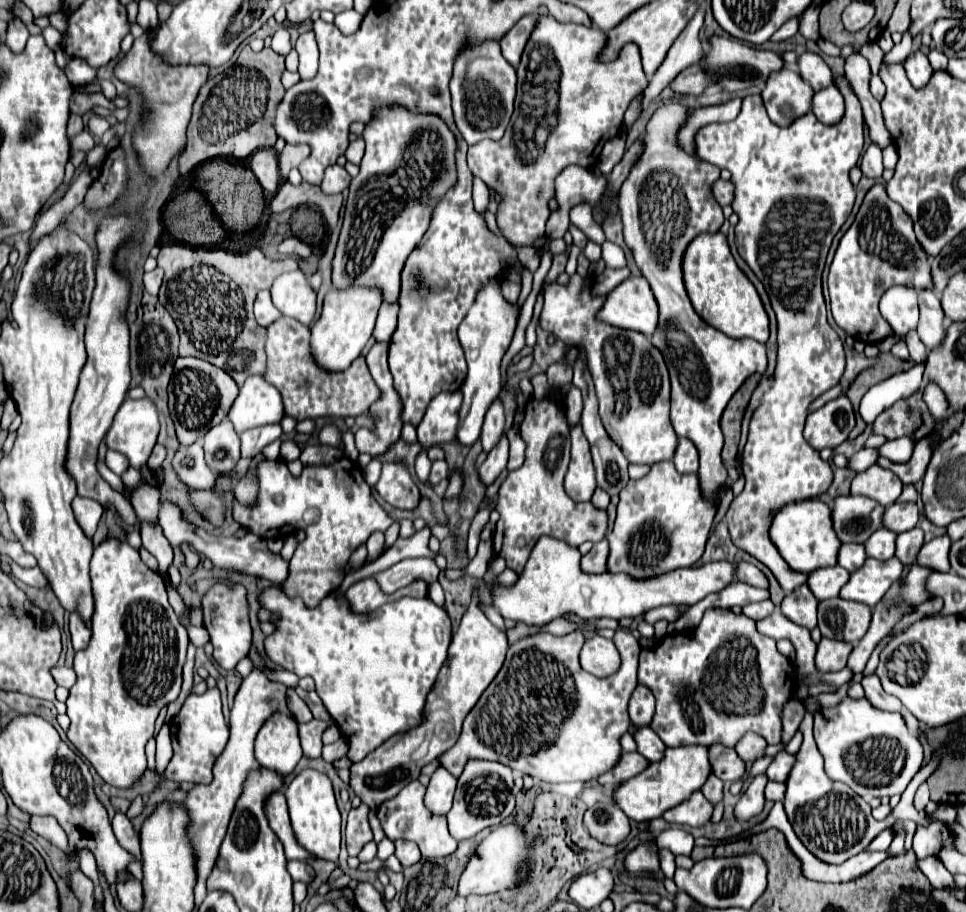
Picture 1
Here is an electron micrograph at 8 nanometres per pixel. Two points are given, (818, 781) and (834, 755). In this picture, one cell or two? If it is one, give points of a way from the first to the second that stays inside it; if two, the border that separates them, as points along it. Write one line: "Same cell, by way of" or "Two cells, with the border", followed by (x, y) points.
Two cells, with the border (814, 714), (814, 740), (819, 753), (825, 759), (825, 773), (827, 773), (827, 777), (830, 777), (838, 784)

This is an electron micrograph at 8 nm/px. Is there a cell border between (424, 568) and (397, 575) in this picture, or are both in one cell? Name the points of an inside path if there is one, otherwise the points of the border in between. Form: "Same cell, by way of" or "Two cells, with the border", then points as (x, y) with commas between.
Same cell, by way of (410, 570)

